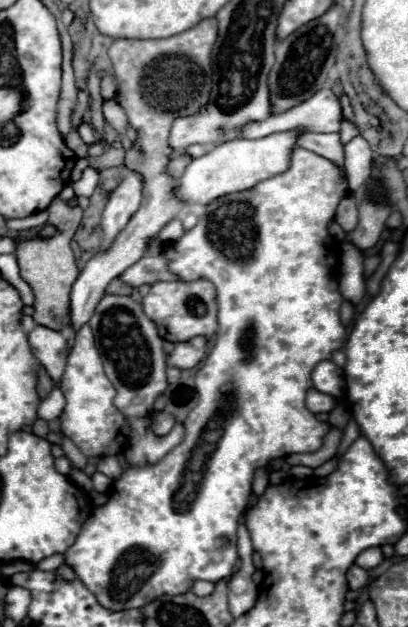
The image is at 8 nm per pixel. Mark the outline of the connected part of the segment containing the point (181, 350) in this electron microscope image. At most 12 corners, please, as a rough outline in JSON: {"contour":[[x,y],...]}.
{"contour":[[206,337],[176,343],[168,365],[192,369],[204,359]]}

